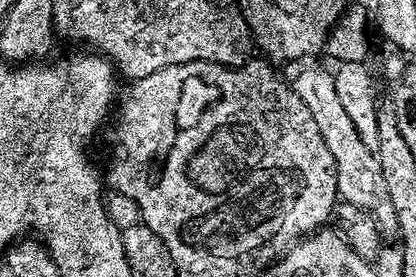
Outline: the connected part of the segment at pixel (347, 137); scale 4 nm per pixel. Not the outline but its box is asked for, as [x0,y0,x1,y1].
[286,58,386,210]

